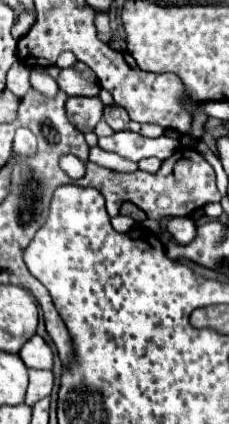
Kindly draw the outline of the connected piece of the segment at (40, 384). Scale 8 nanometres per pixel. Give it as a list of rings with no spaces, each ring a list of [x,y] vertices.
[[[30,369],[30,385],[28,385],[28,393],[26,393],[26,405],[34,405],[38,399],[50,395],[52,387],[54,387],[52,371]]]

